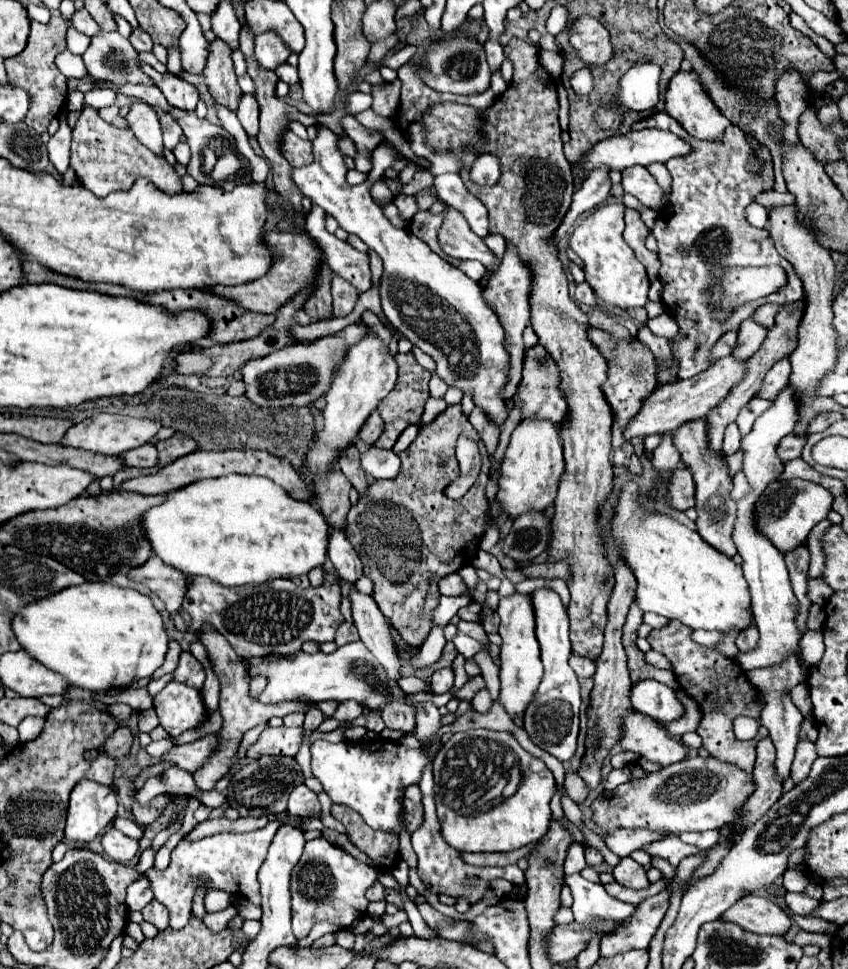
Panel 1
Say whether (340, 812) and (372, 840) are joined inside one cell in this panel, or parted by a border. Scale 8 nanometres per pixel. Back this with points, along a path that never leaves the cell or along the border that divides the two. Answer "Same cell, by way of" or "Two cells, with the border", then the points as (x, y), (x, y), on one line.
Same cell, by way of (358, 823)

